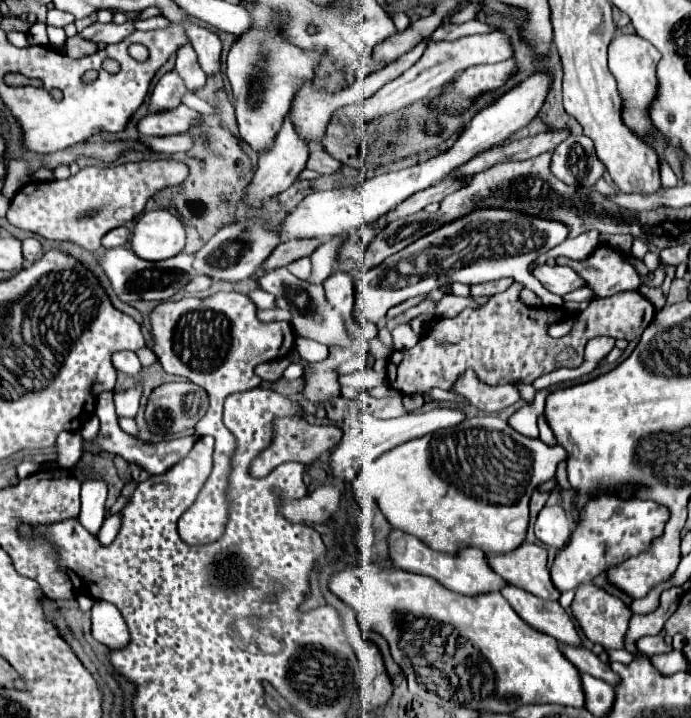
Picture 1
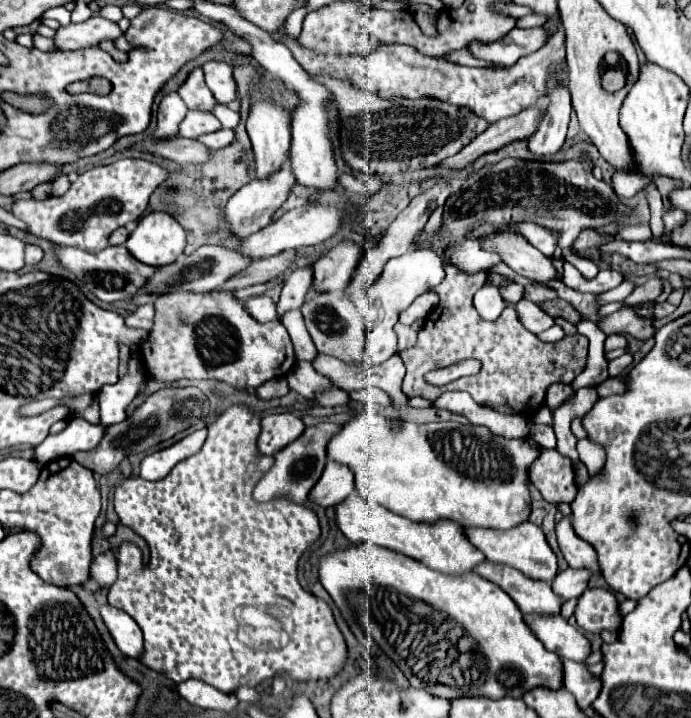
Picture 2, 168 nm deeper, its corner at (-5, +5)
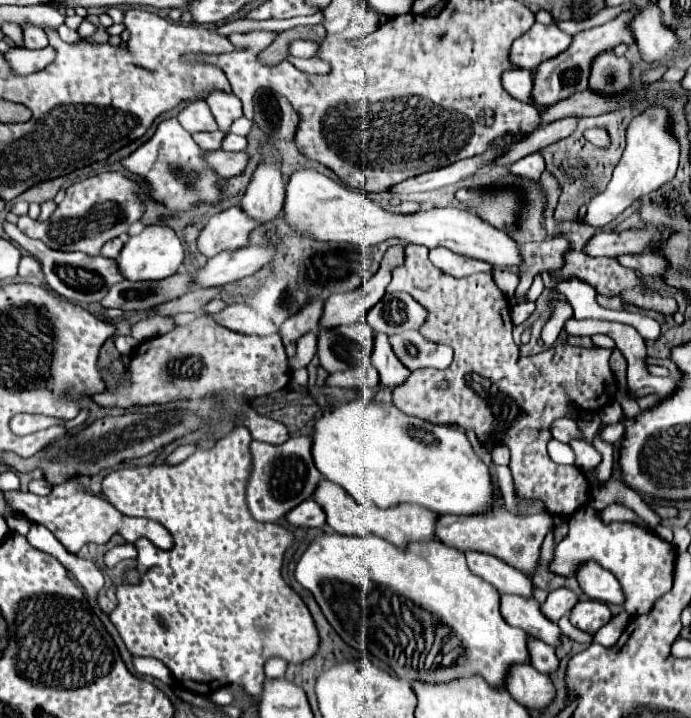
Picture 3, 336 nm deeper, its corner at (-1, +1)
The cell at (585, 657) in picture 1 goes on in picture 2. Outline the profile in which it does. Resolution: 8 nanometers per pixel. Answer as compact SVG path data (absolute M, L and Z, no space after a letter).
M526 614L524 622L536 634L536 638L560 658L568 658L574 662L584 662L590 654L590 642L582 636L582 632L570 626L560 614L544 616L544 614Z

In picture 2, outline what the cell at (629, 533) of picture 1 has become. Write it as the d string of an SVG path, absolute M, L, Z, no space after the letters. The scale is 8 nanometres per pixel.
M568 568L568 570L560 572L554 578L552 588L566 602L570 598L580 598L580 594L588 588L588 580L590 580L588 570L572 570L572 568Z

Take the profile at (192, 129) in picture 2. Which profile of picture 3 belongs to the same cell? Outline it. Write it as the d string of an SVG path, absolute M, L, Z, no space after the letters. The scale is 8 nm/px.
M216 130L216 132L196 132L196 134L192 134L192 138L202 150L218 150L220 142L224 138L224 132L220 132L220 130Z

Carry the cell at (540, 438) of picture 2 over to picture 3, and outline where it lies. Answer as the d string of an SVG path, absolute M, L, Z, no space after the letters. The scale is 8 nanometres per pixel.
M548 440L548 454L556 464L574 464L574 452L568 444L562 444L558 440Z

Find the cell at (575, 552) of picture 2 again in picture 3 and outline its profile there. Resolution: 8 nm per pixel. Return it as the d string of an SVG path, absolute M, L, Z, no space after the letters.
M594 560L582 562L576 568L576 580L578 580L582 592L592 600L600 600L600 602L608 602L608 604L624 602L620 584L614 578L614 574L608 572L606 568L602 568Z

